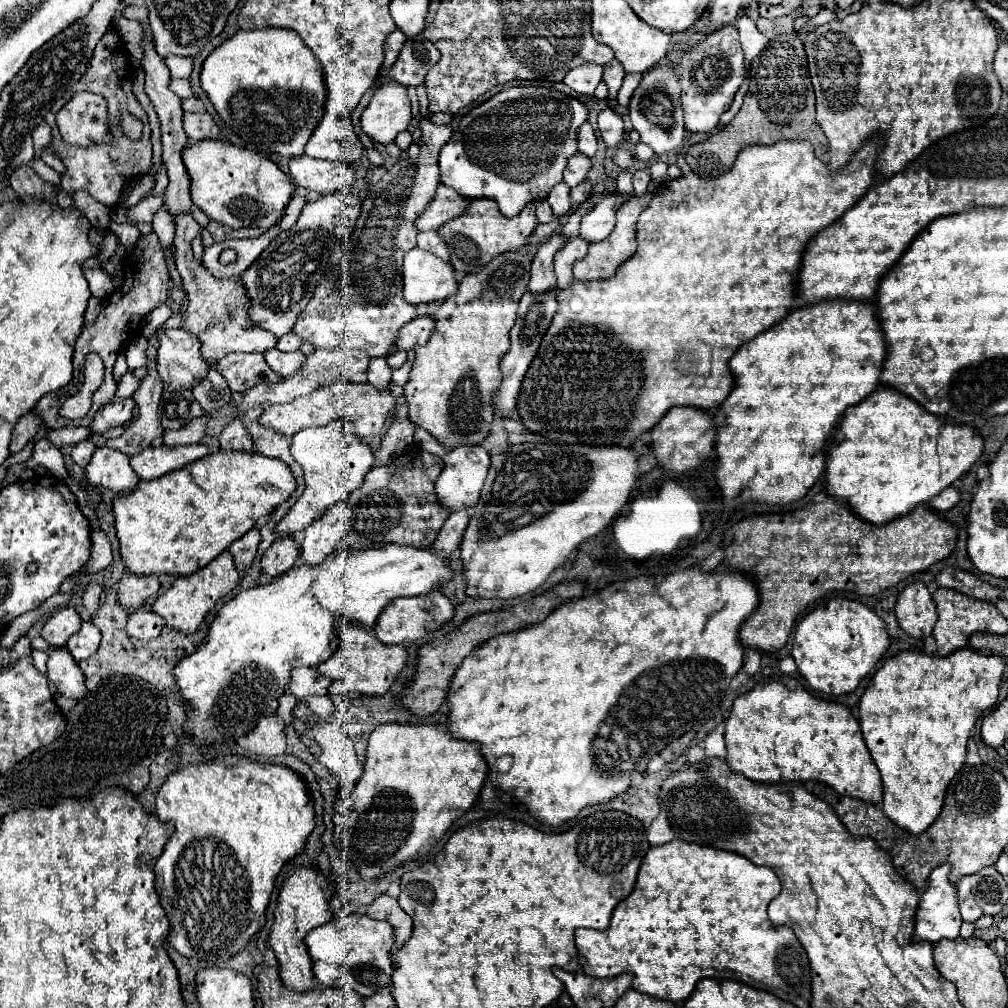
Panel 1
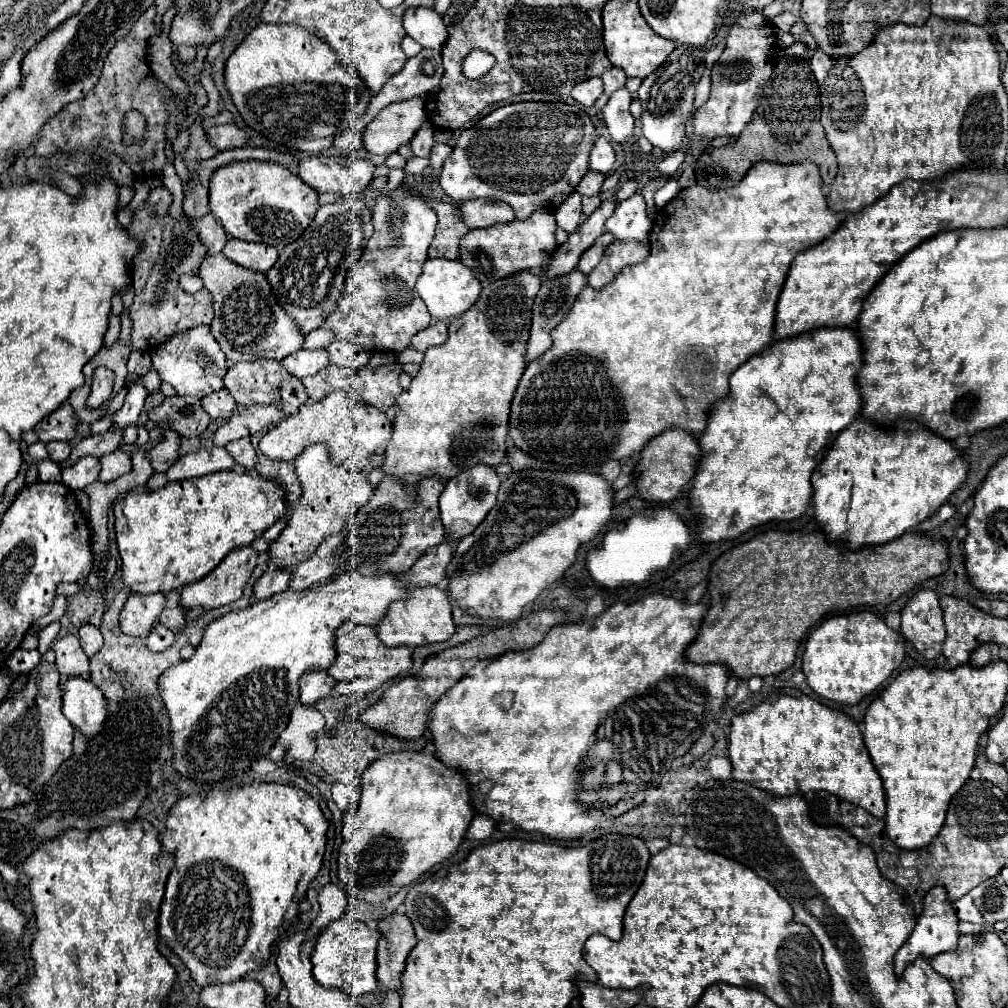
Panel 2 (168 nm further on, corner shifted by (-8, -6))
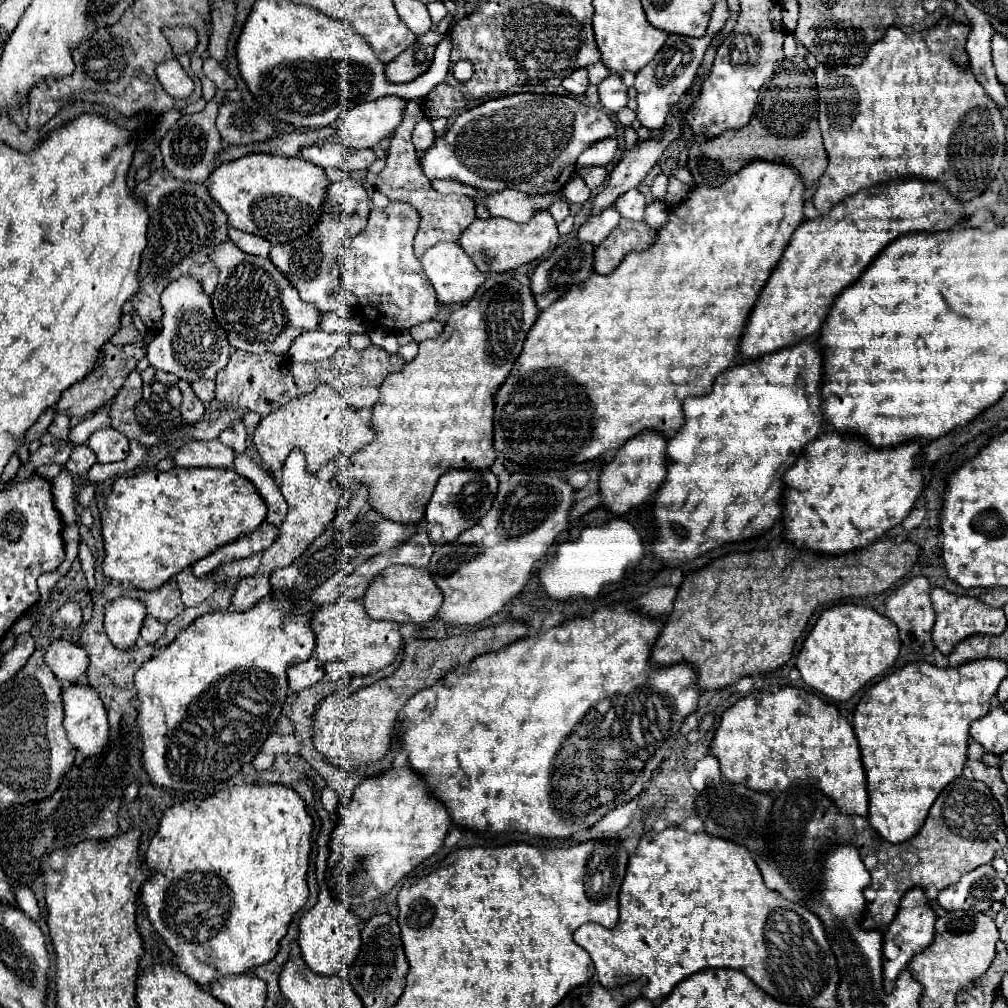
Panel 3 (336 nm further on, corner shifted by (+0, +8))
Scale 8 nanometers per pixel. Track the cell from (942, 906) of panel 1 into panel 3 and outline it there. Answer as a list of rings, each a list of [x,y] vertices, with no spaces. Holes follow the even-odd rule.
[[[920,886],[908,890],[904,894],[896,918],[892,920],[892,924],[884,932],[884,962],[882,962],[882,968],[884,968],[884,986],[886,986],[886,992],[890,992],[894,988],[894,982],[896,982],[900,970],[908,966],[908,962],[912,960],[912,956],[918,954],[920,950],[924,950],[928,944],[932,944],[936,918],[938,916],[934,912],[934,908],[930,906],[928,898],[926,898],[926,892]]]

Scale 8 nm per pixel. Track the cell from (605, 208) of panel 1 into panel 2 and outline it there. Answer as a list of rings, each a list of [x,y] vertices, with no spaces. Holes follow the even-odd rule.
[[[634,194],[622,200],[614,214],[606,222],[606,230],[612,232],[618,240],[638,240],[648,242],[652,230],[652,220],[646,214],[646,204],[642,194]]]

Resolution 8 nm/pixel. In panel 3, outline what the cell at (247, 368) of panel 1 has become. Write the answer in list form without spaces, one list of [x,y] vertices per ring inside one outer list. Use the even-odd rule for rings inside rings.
[[[234,350],[226,368],[222,368],[216,376],[216,398],[220,402],[258,412],[260,416],[268,416],[272,410],[290,402],[298,394],[300,394],[300,390],[294,384],[288,356],[284,358],[284,356],[272,354],[272,352],[264,352],[264,354],[256,356],[250,352]]]

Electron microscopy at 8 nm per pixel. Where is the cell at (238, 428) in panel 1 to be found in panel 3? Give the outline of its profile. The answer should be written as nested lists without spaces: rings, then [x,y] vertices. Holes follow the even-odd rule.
[[[234,422],[232,426],[228,426],[222,434],[220,434],[220,440],[230,446],[236,454],[242,454],[244,448],[246,448],[246,430],[242,426],[242,422]]]

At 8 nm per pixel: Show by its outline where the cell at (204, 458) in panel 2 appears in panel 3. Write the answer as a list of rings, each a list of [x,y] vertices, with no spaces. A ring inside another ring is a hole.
[[[192,440],[184,444],[176,456],[176,466],[212,466],[212,468],[232,468],[234,450],[224,446],[220,440]]]

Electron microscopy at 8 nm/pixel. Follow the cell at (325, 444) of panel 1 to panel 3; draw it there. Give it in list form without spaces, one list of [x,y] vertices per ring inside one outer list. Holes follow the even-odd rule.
[[[298,448],[292,450],[290,456],[284,462],[280,492],[286,498],[290,508],[288,508],[286,520],[278,528],[276,542],[268,550],[260,552],[258,556],[224,564],[220,570],[216,570],[218,574],[226,574],[230,580],[238,580],[238,578],[252,576],[252,574],[270,574],[274,568],[282,568],[282,566],[292,564],[328,528],[328,524],[334,520],[334,516],[338,512],[340,498],[342,496],[350,496],[348,488],[342,488],[338,482],[334,482],[334,480],[322,482],[316,474],[310,474],[308,468],[306,468],[304,452],[298,450]]]

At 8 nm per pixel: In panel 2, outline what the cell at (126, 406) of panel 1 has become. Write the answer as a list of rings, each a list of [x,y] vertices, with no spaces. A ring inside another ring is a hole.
[[[108,430],[108,432],[104,432],[104,434],[94,434],[94,436],[82,438],[82,440],[72,448],[70,460],[68,460],[68,462],[62,462],[60,468],[68,468],[68,466],[72,466],[76,460],[80,460],[80,456],[88,456],[88,454],[100,458],[102,454],[108,454],[108,452],[116,450],[118,444],[120,444],[120,438],[122,438],[122,432],[114,432],[114,430]]]

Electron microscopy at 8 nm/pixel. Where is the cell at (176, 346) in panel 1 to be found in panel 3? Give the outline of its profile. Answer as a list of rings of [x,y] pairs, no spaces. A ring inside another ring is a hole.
[[[180,278],[168,284],[162,292],[162,330],[156,338],[146,344],[146,358],[150,366],[162,372],[170,372],[186,382],[200,378],[214,380],[216,372],[228,364],[230,344],[226,332],[216,324],[212,316],[210,296],[206,296],[192,278]]]

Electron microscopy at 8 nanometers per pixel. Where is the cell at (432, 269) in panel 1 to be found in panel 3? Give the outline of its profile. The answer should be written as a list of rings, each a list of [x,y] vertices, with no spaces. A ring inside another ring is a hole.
[[[440,242],[428,248],[426,254],[420,258],[420,262],[422,262],[424,274],[428,276],[428,280],[436,290],[436,300],[440,304],[456,304],[456,302],[470,300],[476,288],[480,288],[480,284],[484,284],[486,280],[486,276],[472,264],[470,256],[456,242]]]

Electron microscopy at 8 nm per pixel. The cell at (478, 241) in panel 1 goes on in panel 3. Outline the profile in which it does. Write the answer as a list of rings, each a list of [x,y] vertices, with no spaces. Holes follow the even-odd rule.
[[[536,210],[534,216],[526,224],[516,224],[506,218],[476,218],[472,226],[468,226],[458,244],[464,248],[464,252],[472,258],[476,268],[484,274],[490,272],[510,272],[518,266],[524,266],[540,256],[544,256],[548,250],[552,250],[558,244],[558,230],[552,214],[548,210]]]

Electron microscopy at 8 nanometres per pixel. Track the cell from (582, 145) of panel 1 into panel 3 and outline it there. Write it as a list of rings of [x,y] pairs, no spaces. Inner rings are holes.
[[[604,138],[596,144],[590,144],[590,148],[580,154],[578,166],[606,166],[614,160],[616,150],[618,150],[616,138]]]

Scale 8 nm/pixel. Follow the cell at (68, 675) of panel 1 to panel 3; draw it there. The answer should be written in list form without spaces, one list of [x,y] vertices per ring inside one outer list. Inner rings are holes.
[[[74,682],[68,688],[62,688],[62,704],[64,704],[64,728],[72,746],[78,748],[84,756],[100,756],[108,746],[108,718],[98,692],[90,684]]]

